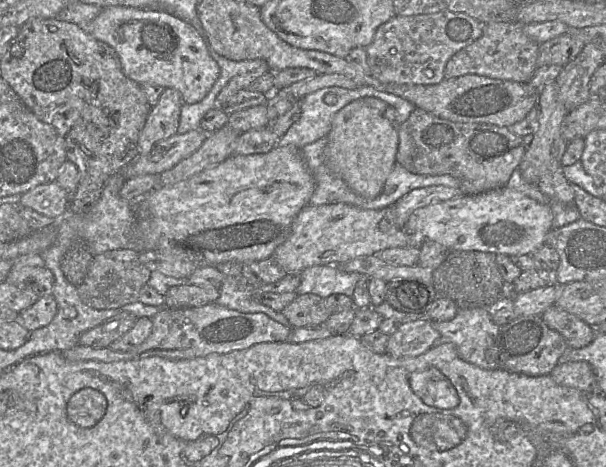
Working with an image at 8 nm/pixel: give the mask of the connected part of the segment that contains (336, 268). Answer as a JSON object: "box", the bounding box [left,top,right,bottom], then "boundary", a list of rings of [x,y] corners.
{"box":[297,265,366,299],"boundary":[[[319,265],[309,267],[299,273],[300,285],[297,295],[316,294],[327,298],[333,294],[345,294],[353,299],[357,282],[366,277],[360,273],[346,272],[339,265]]]}

